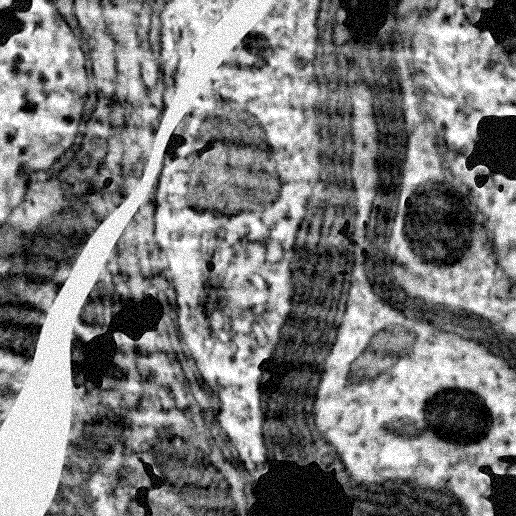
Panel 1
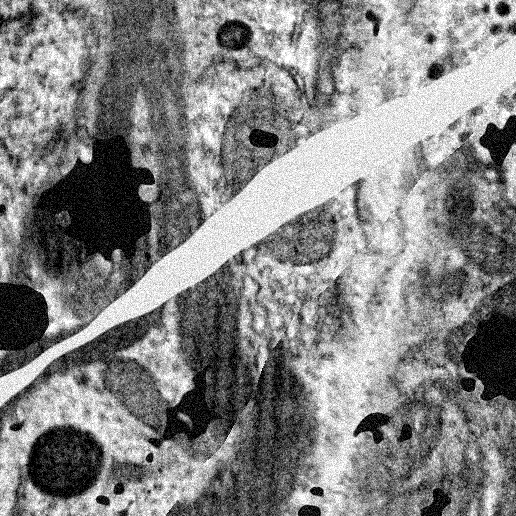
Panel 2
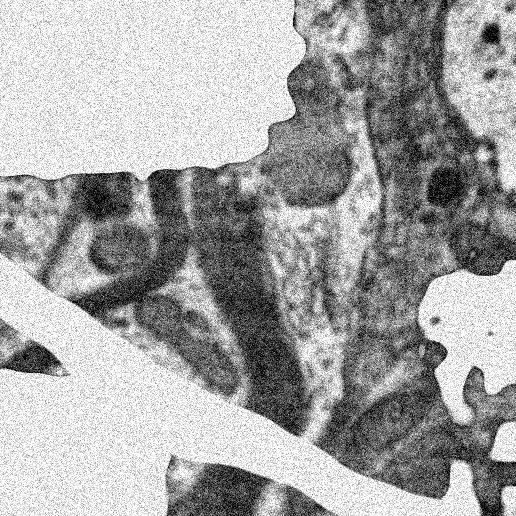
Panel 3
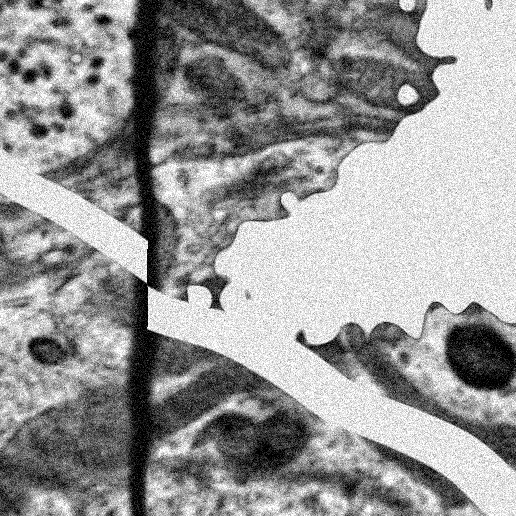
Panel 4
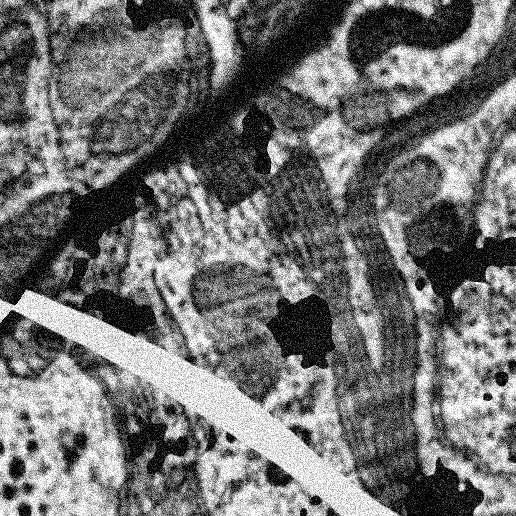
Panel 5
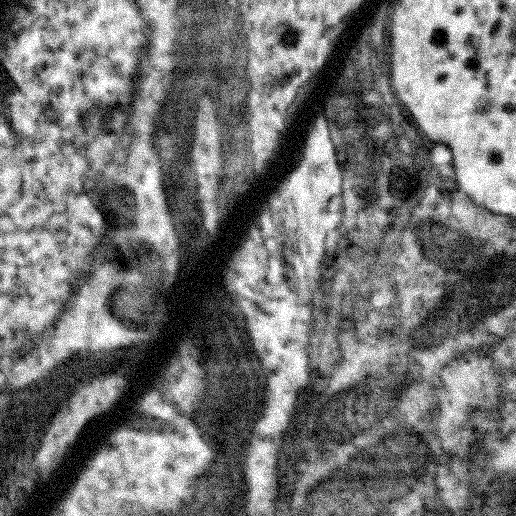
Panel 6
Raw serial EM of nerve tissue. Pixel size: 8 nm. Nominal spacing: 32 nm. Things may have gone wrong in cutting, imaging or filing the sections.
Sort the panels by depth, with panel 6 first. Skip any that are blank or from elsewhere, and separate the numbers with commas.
6, 3, 5, 2, 4, 1

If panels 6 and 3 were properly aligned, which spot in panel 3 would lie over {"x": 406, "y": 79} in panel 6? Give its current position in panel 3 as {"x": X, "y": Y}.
{"x": 455, "y": 78}

